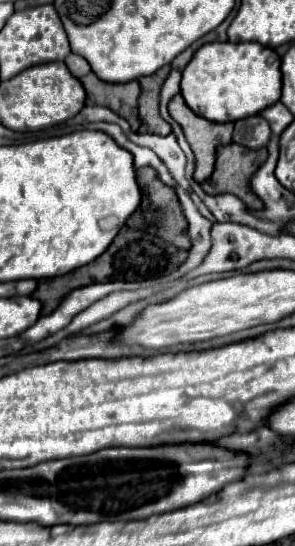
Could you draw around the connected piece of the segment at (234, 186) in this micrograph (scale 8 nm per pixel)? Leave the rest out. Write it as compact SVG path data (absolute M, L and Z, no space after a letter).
M234 143L218 147L216 169L210 181L204 183L204 187L210 187L210 189L204 189L204 191L212 195L222 195L222 193L236 195L250 209L262 211L264 209L262 199L248 185L252 175L260 167L260 161L262 161L260 151L252 151L242 145L234 145Z

